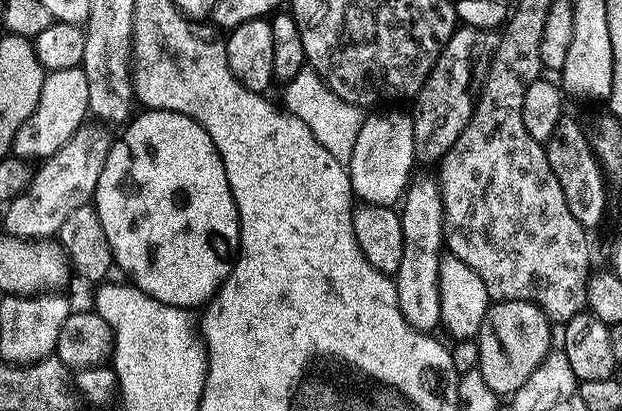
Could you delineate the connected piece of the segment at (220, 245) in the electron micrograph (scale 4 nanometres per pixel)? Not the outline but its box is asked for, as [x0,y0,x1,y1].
[92,109,238,307]

